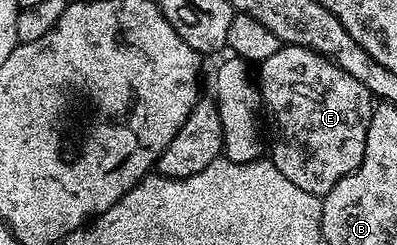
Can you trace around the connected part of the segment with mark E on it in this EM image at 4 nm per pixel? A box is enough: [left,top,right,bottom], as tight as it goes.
[256,45,375,195]

